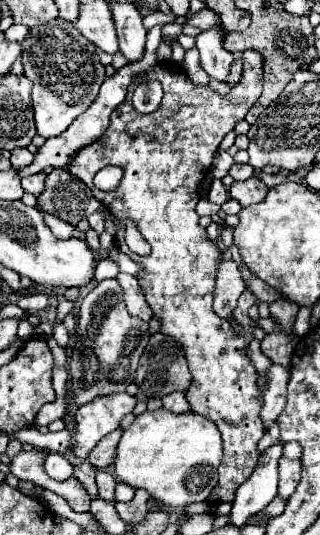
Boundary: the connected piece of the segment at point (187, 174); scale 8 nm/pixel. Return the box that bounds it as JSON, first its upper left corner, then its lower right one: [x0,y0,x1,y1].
[65,50,265,502]

